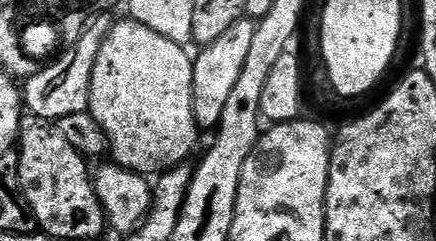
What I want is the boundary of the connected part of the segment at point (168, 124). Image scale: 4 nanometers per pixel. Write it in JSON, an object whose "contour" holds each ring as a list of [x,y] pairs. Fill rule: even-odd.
{"contour":[[[128,18],[118,19],[114,23],[109,36],[103,42],[103,46],[99,50],[99,58],[95,58],[95,70],[91,74],[91,90],[89,91],[89,107],[88,111],[93,113],[95,122],[99,122],[99,126],[103,126],[103,130],[109,136],[109,152],[112,159],[116,161],[120,167],[128,168],[129,171],[138,174],[160,174],[169,168],[177,168],[179,165],[186,163],[193,152],[193,147],[197,144],[197,135],[199,129],[197,127],[197,119],[193,113],[193,62],[194,57],[185,53],[186,49],[180,44],[171,42],[171,38],[163,38],[163,34],[155,34],[155,30],[151,30],[147,26],[143,26],[139,22]]]}

